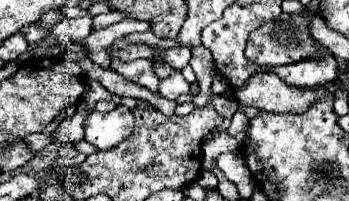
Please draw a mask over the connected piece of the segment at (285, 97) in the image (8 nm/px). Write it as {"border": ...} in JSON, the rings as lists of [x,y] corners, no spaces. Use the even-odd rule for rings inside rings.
{"border":[[[259,71],[251,75],[247,83],[233,91],[241,105],[257,107],[269,113],[289,113],[307,111],[307,107],[325,95],[325,89],[295,89],[287,87],[279,77],[269,71]]]}

